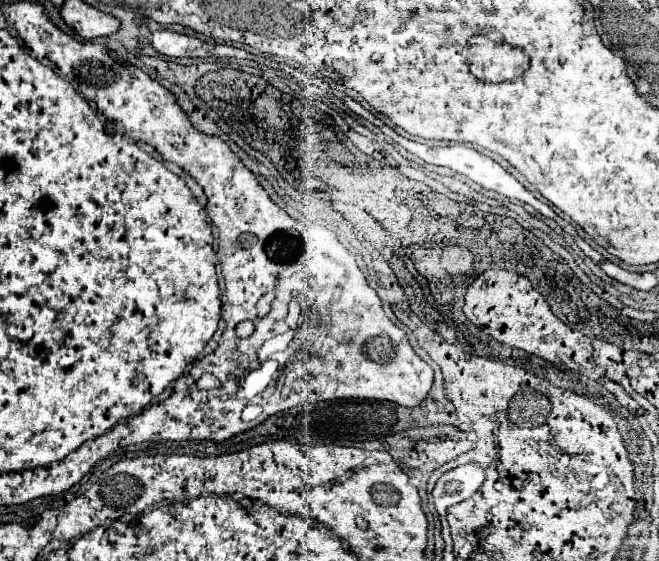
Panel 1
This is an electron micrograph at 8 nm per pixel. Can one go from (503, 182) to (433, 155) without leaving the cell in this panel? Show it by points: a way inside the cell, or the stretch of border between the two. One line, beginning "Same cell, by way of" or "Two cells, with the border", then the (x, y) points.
Same cell, by way of (477, 164)

